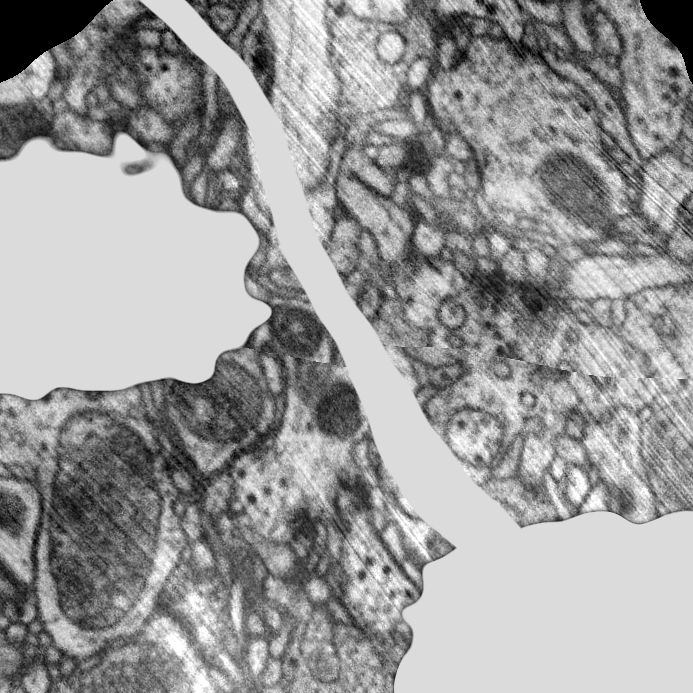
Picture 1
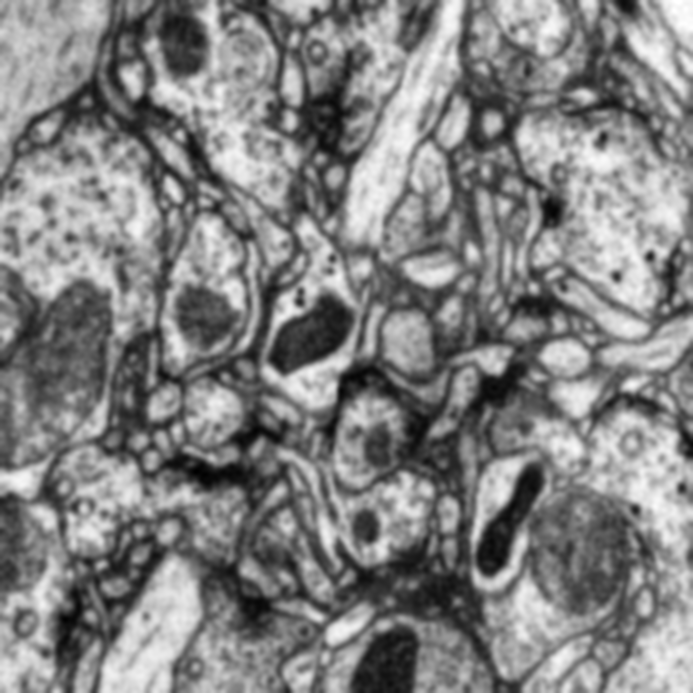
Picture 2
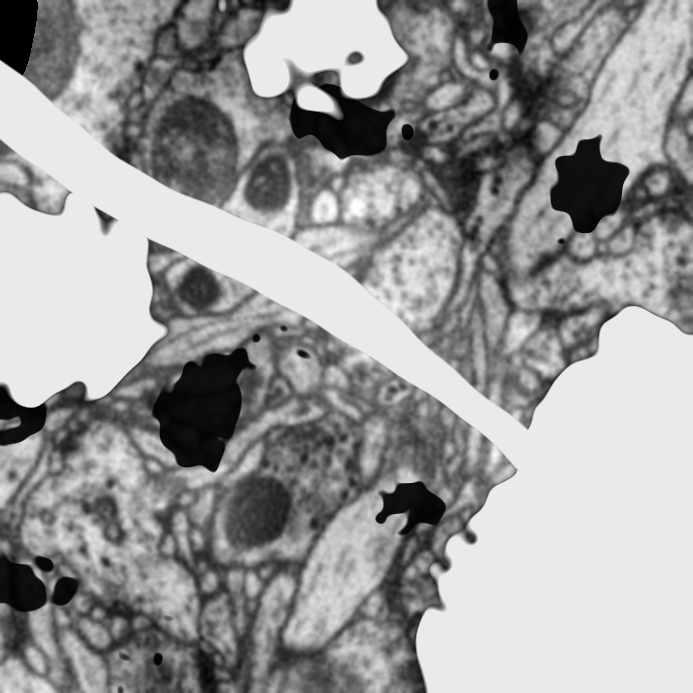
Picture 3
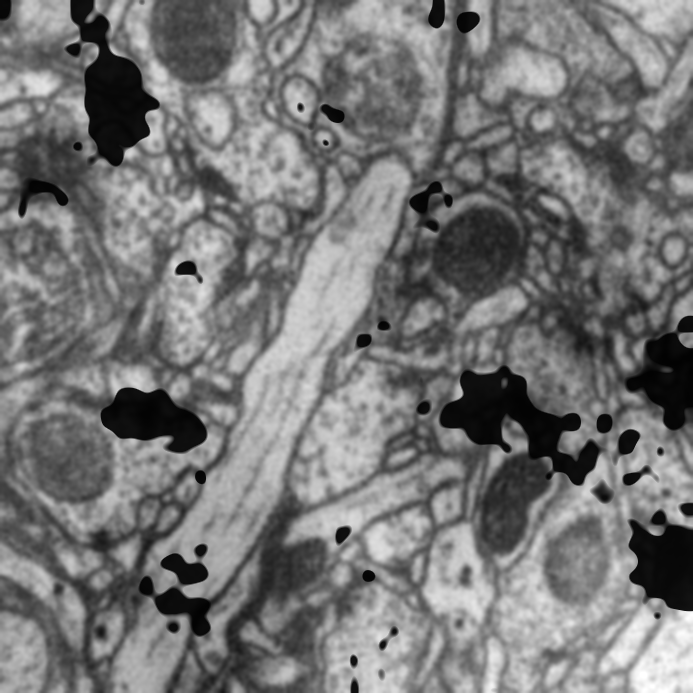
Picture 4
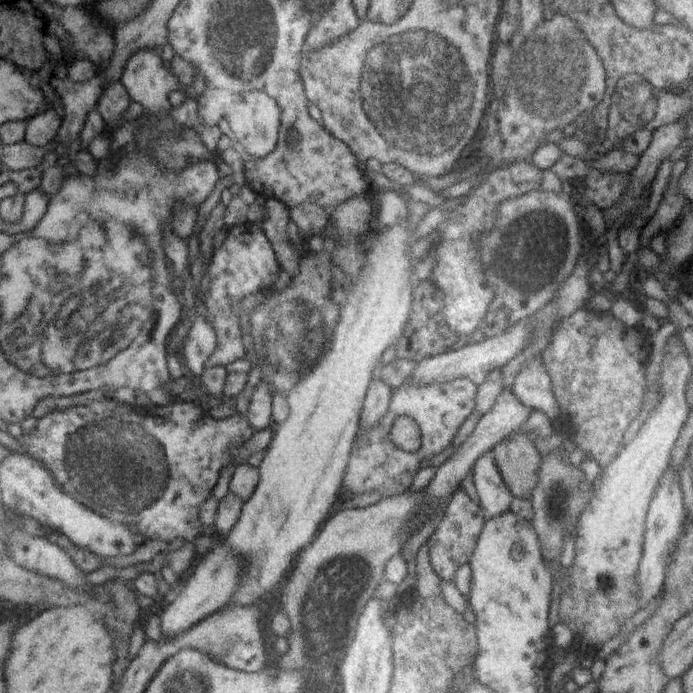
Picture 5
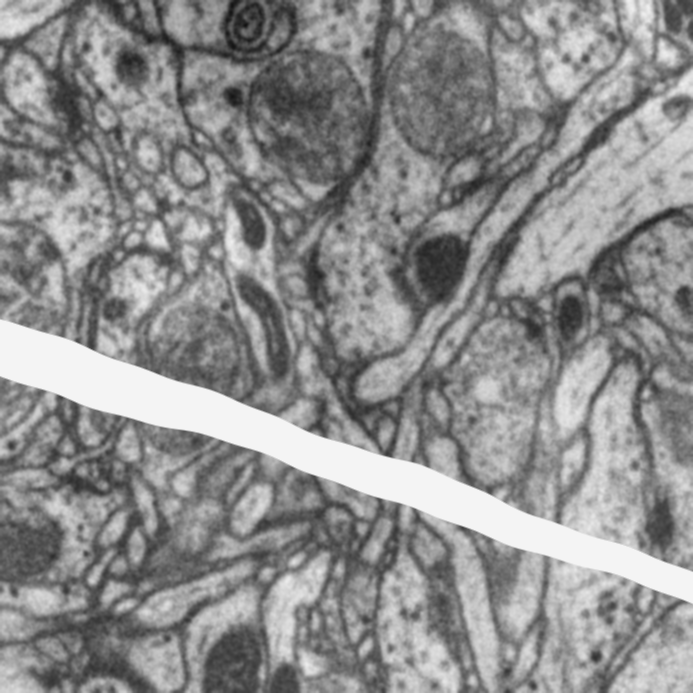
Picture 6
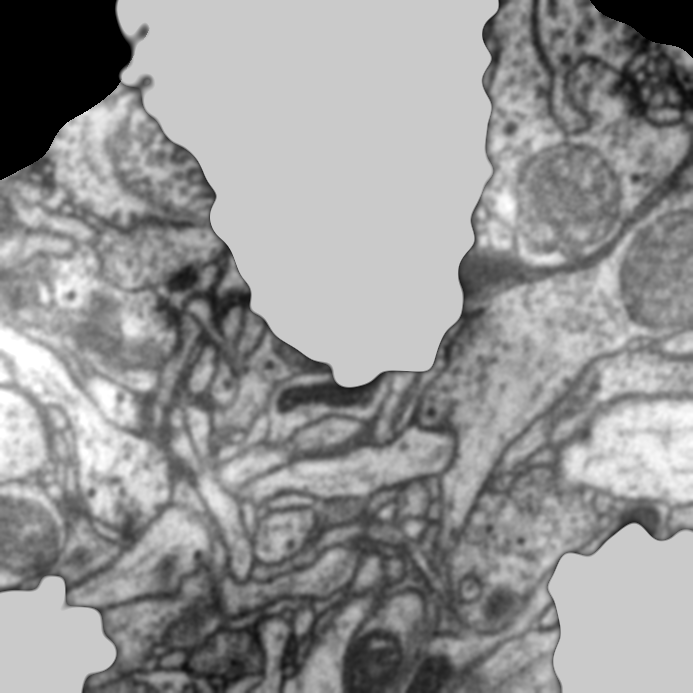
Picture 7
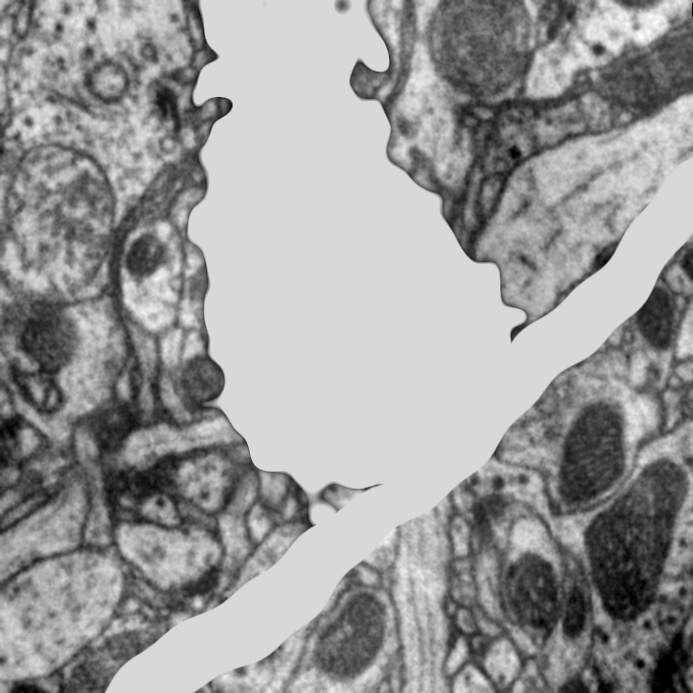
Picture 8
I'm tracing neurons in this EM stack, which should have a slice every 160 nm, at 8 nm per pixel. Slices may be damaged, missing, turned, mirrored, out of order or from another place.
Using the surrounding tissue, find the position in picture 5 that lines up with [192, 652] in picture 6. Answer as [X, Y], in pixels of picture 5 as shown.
[292, 594]

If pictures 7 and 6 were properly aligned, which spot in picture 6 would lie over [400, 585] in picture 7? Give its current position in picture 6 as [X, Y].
[422, 548]

